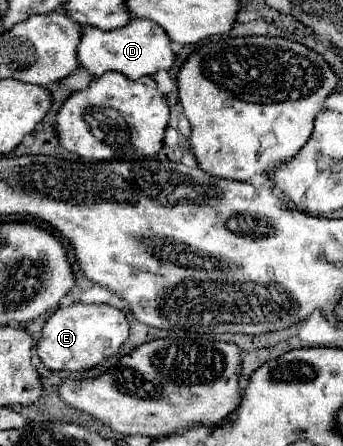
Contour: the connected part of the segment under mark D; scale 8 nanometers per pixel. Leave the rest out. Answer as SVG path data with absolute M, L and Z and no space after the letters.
M133 18L127 26L109 32L97 30L95 26L83 26L81 42L77 46L77 62L93 78L113 70L125 74L131 80L137 80L141 76L153 76L157 70L169 70L175 62L175 52L171 50L171 42L161 26L157 26L153 20Z

